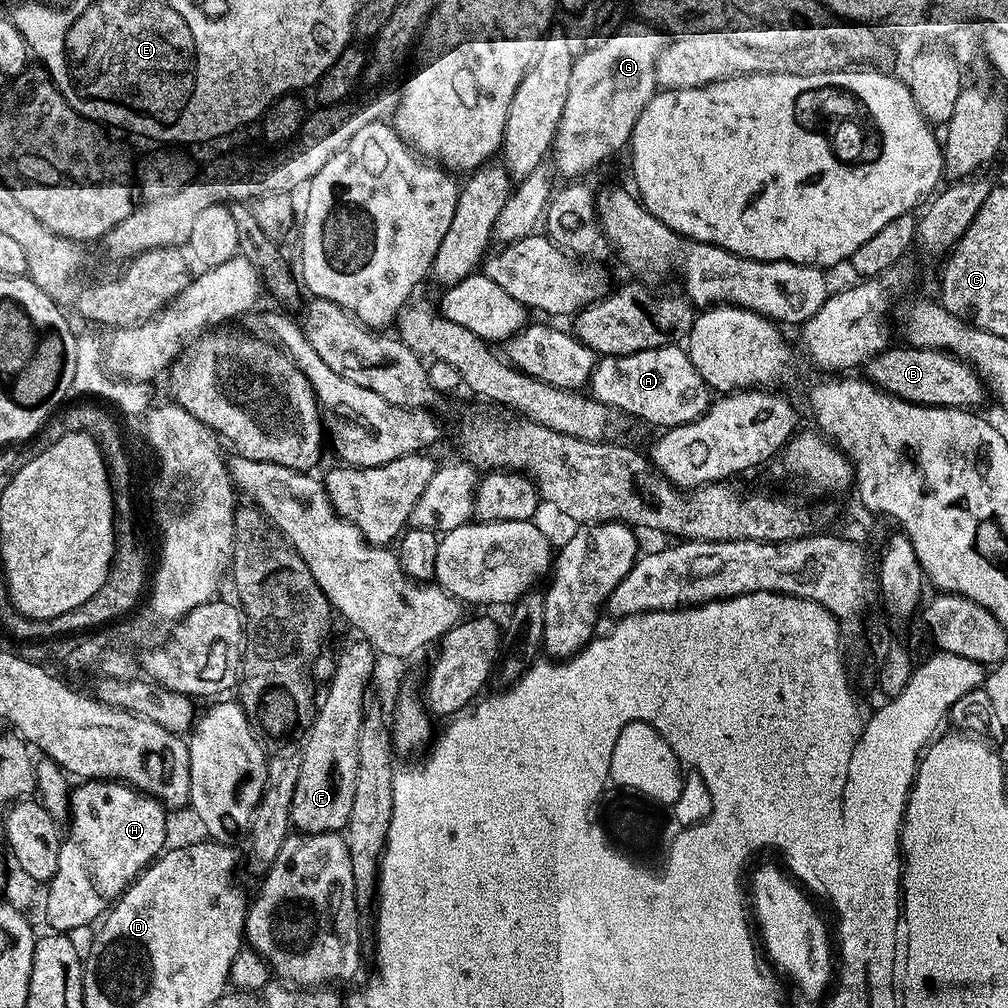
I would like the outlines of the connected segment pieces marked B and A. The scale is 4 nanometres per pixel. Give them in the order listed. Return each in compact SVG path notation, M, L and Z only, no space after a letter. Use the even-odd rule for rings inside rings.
M889 346L866 365L867 379L882 392L911 404L925 404L931 408L975 409L986 397L986 385L976 369L965 360L937 348Z
M680 344L638 350L638 354L603 357L592 375L590 395L629 418L657 424L660 430L694 422L707 411L714 399L702 374L698 374L691 355Z

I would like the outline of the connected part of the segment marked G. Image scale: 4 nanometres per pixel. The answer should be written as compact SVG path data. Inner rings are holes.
M652 26L617 27L593 48L577 55L570 70L566 104L554 143L554 168L572 182L584 178L595 164L629 147L632 131L650 98L658 91L656 63L662 47L661 33Z

